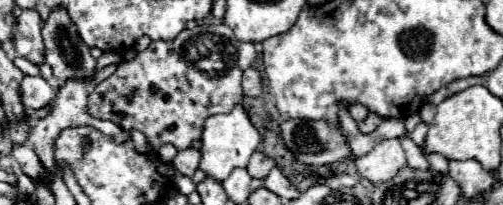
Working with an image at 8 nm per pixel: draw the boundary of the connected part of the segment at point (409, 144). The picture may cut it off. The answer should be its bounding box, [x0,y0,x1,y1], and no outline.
[403,139,431,171]

